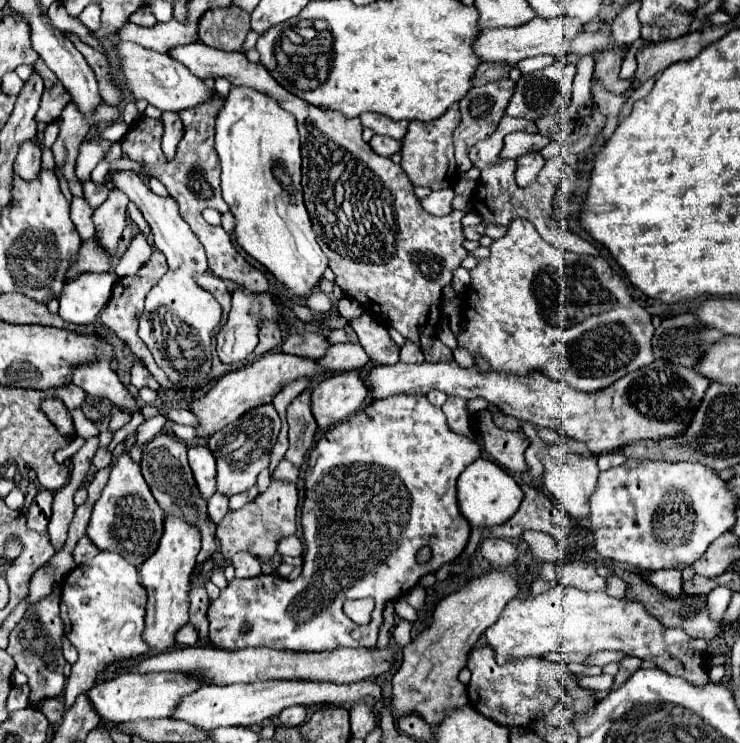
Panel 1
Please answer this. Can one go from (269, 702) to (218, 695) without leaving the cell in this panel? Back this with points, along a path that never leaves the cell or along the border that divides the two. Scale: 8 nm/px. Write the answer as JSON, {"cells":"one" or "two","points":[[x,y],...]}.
{"cells":"one","points":[[244,701]]}

